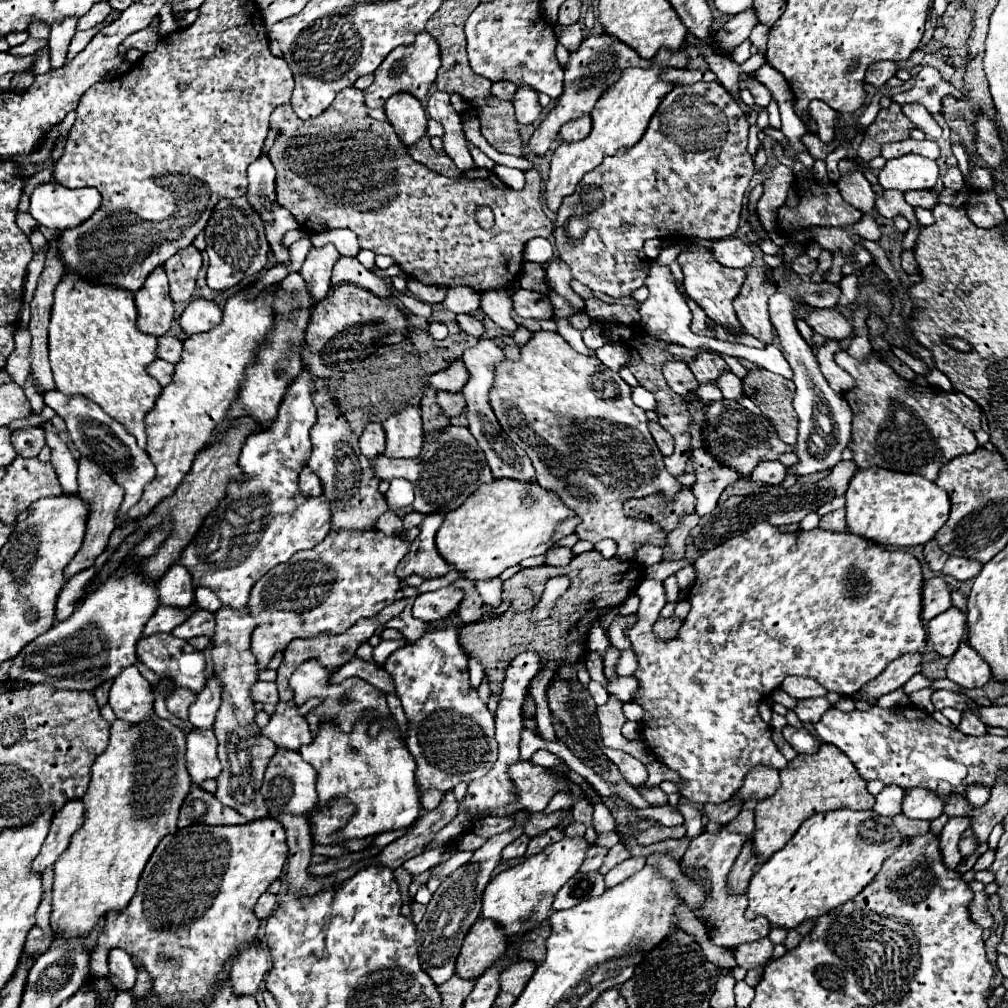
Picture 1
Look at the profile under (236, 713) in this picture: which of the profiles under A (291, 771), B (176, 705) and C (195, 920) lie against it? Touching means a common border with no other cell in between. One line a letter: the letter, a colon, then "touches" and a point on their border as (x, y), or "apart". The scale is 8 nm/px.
A: touches (262, 782)
B: apart
C: touches (257, 819)

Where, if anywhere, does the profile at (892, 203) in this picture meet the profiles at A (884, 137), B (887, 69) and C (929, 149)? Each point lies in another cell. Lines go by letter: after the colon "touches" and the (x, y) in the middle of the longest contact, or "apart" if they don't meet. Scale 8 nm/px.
A: apart
B: apart
C: apart

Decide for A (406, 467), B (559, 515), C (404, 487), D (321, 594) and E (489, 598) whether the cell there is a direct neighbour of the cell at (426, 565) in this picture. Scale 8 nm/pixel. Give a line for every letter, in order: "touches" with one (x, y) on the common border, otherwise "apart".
A: touches (435, 513)
B: touches (437, 549)
C: apart
D: touches (401, 561)
E: apart

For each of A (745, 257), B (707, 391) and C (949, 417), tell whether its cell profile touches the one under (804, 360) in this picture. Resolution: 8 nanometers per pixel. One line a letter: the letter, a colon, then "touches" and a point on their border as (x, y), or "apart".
A: apart
B: apart
C: touches (851, 419)

